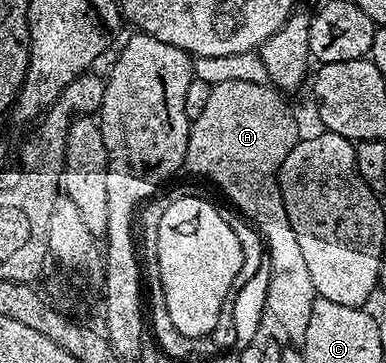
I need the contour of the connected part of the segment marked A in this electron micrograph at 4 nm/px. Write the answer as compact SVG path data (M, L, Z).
M230 80L212 86L209 102L202 111L202 116L191 119L188 132L188 147L184 157L184 166L196 174L205 174L216 186L224 189L224 194L237 206L239 213L248 220L263 238L266 247L266 259L270 266L269 288L266 293L267 313L280 321L289 343L303 343L306 336L306 324L310 324L310 312L318 297L314 283L310 281L310 271L302 257L302 247L290 220L286 216L286 204L280 191L280 165L295 148L302 137L300 126L288 107L288 102L275 87L252 81Z

